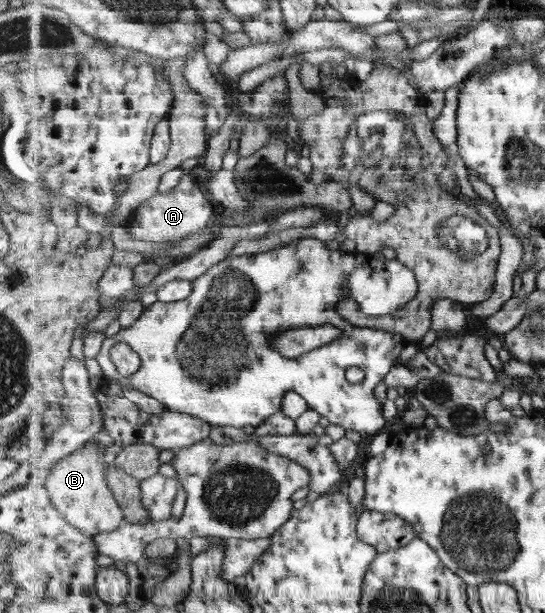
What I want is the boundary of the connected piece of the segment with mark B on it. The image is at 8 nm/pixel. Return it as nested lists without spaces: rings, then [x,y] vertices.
[[[91,439],[83,446],[77,447],[77,450],[71,454],[66,453],[65,457],[62,457],[53,466],[45,483],[53,504],[57,506],[66,521],[88,536],[96,537],[112,532],[126,522],[125,510],[118,503],[113,489],[109,486],[108,478],[106,478],[109,469],[109,455],[113,451]]]

